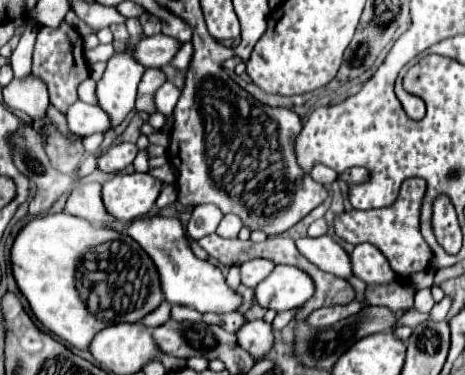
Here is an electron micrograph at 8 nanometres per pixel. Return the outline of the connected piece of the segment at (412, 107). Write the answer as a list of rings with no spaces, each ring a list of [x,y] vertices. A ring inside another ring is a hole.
[[[417,56],[415,60],[411,60],[411,62],[401,70],[401,74],[399,74],[399,78],[397,78],[397,86],[395,86],[395,94],[397,94],[397,98],[401,100],[405,112],[409,114],[409,118],[415,118],[415,120],[421,120],[421,118],[425,116],[425,102],[423,102],[419,96],[415,96],[415,94],[411,94],[411,92],[407,92],[407,90],[403,88],[403,78],[405,78],[407,70],[409,70],[419,58],[421,58],[421,56]]]

